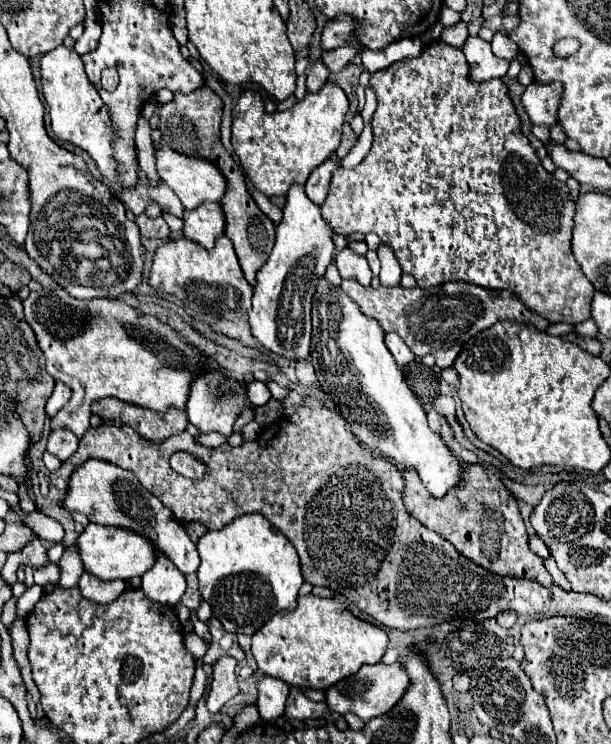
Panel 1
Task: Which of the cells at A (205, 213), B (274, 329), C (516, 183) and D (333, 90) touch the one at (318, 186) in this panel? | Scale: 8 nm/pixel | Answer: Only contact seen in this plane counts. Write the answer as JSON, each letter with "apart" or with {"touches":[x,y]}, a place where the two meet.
{"A":"apart","B":{"touches":[309,198]},"C":{"touches":[329,185]},"D":{"touches":[315,168]}}

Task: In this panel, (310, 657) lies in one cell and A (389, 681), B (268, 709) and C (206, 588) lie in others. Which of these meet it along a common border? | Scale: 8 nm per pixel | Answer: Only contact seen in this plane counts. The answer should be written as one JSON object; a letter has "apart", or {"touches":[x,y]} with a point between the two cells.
{"A":{"touches":[353,673]},"B":{"touches":[278,678]},"C":{"touches":[276,614]}}

